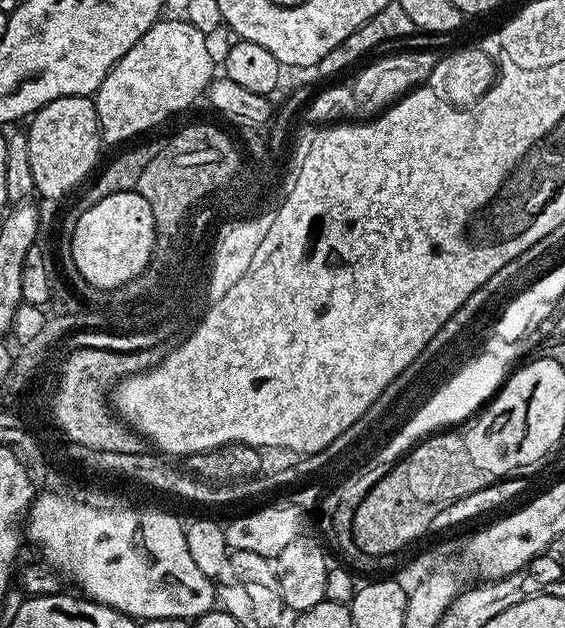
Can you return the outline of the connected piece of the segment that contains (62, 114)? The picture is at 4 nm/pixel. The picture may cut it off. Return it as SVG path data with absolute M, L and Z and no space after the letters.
M74 95L54 99L30 116L30 123L31 127L28 126L26 132L29 166L33 168L36 192L47 199L59 199L69 194L87 174L90 176L96 170L101 136L94 98Z

